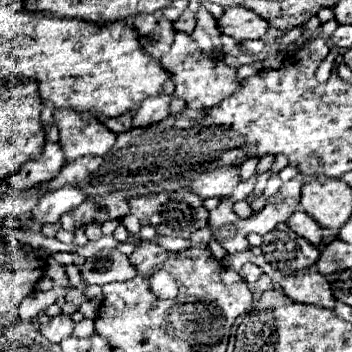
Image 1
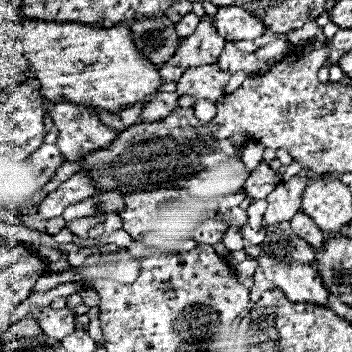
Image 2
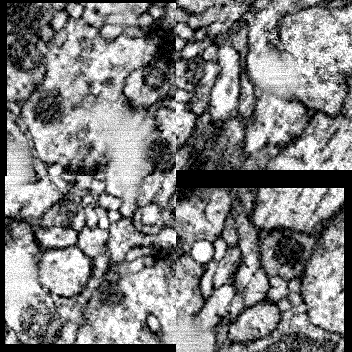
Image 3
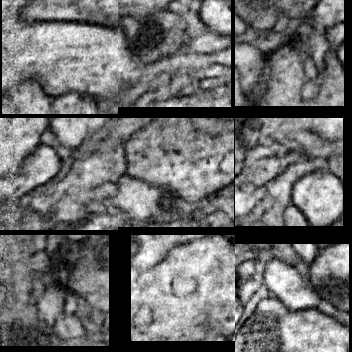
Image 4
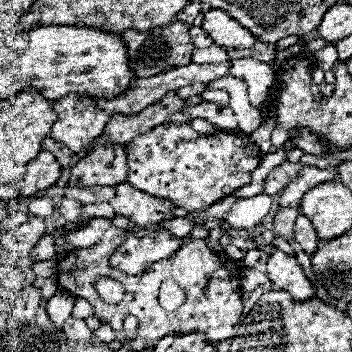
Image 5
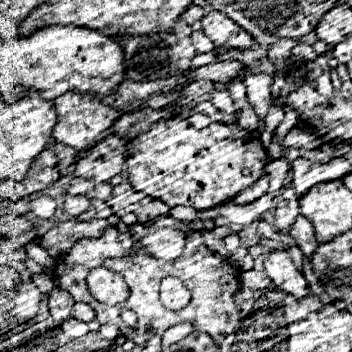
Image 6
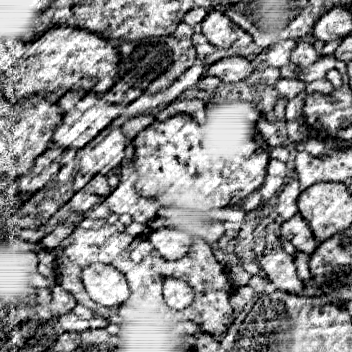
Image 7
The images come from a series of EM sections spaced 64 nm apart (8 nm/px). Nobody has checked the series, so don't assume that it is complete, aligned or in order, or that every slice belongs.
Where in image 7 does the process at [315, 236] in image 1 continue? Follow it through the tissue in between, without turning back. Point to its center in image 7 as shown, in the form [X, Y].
[297, 230]

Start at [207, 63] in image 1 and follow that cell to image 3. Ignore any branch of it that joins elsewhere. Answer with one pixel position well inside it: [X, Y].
[225, 271]

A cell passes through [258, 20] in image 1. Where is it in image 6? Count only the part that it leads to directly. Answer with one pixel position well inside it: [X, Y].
[217, 27]

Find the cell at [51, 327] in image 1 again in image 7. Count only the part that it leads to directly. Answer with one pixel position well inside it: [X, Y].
[62, 302]

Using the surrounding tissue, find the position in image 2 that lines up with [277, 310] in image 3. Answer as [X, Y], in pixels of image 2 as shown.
[207, 15]

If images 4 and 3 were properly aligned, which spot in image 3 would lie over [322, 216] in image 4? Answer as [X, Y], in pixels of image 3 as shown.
[47, 260]

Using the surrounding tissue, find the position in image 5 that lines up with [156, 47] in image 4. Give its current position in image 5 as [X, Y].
[160, 58]

